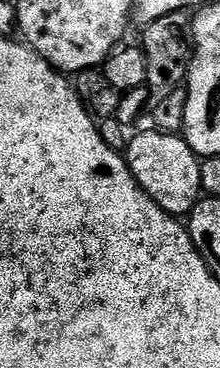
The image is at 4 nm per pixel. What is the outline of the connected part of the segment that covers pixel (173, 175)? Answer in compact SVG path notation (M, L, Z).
M149 130L139 136L129 137L126 164L136 178L136 182L157 202L160 207L175 218L189 217L203 195L200 182L202 165L200 158L190 149L190 144L181 135L172 132Z

